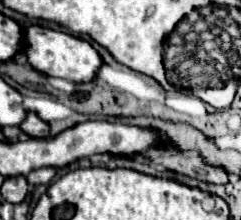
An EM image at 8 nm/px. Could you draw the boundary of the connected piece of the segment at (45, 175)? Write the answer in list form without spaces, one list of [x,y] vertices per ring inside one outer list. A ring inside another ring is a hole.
[[[53,167],[39,168],[39,170],[33,170],[29,176],[27,176],[27,182],[37,186],[37,184],[49,184],[55,176],[55,170]]]

